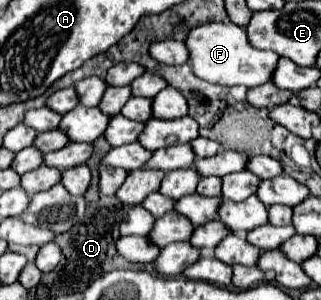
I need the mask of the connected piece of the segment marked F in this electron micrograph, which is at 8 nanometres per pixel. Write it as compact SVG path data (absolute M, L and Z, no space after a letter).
M207 22L203 26L191 28L185 38L185 46L189 50L189 64L195 76L221 86L243 84L253 88L265 84L271 80L271 68L275 68L275 60L279 60L275 52L251 48L251 44L247 44L245 30L231 22Z

